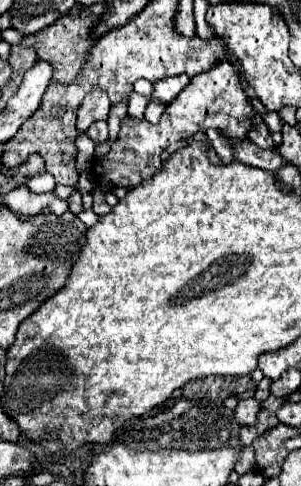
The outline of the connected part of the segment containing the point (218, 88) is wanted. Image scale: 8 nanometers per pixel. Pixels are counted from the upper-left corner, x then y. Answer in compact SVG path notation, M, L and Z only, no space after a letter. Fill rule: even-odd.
M221 60L209 72L197 74L191 82L179 92L179 96L167 104L161 120L157 124L149 124L147 120L137 120L125 116L121 120L121 130L117 140L111 144L111 150L93 162L93 176L107 178L111 186L135 188L141 180L147 180L161 168L161 152L177 140L187 140L197 132L205 132L209 128L221 132L229 140L243 140L245 126L253 126L255 110L239 82L239 76L229 60Z

